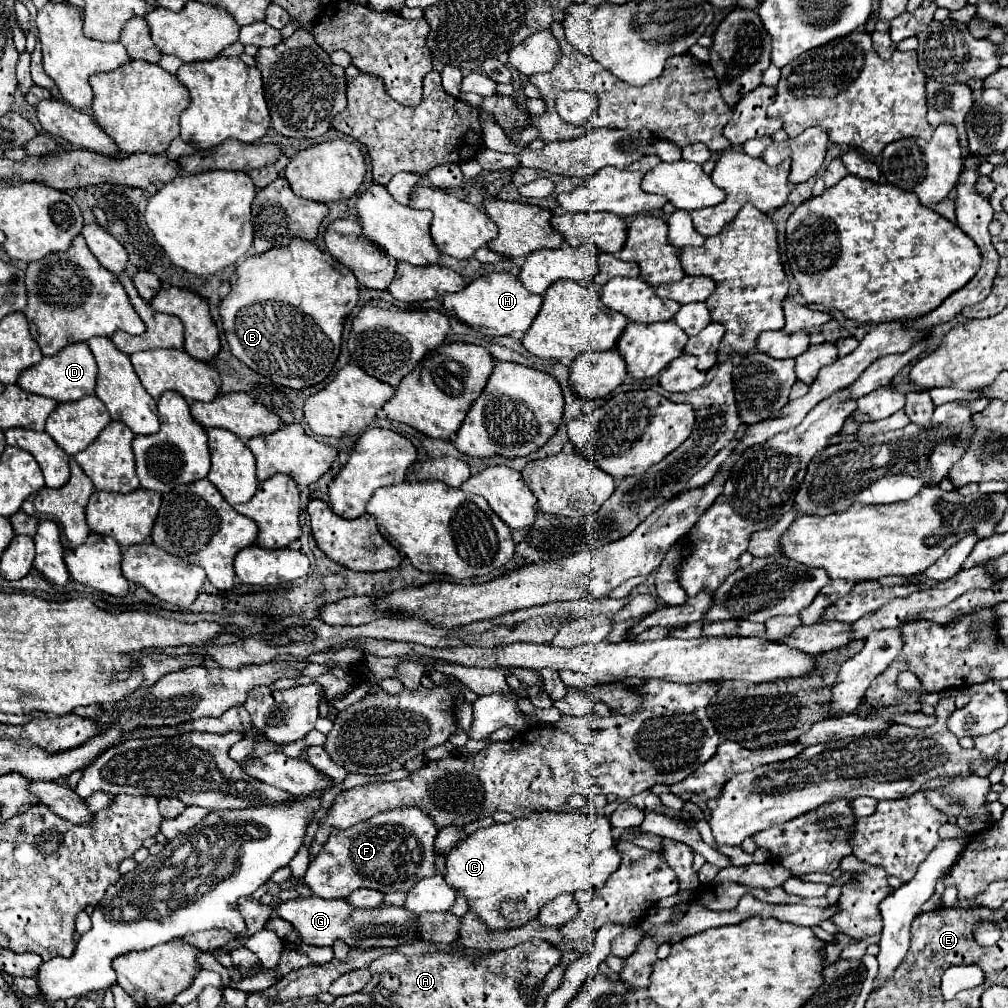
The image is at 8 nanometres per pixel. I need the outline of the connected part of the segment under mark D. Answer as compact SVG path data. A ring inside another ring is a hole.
M71 343L65 349L61 349L57 355L43 357L41 363L25 369L19 375L17 385L29 393L55 399L57 403L65 403L65 401L77 401L85 395L93 395L95 379L97 379L97 363L93 361L93 353L91 353L89 345L87 343Z

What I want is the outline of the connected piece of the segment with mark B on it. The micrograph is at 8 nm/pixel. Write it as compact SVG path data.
M293 239L287 247L273 247L263 255L241 261L231 277L231 293L221 301L219 313L223 327L227 327L229 349L239 361L277 385L303 389L329 377L341 351L343 321L357 307L357 301L359 285L347 267L319 251L311 241Z

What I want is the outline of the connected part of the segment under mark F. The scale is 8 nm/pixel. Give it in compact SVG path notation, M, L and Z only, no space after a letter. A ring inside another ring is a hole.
M399 807L379 813L345 831L335 831L323 845L321 853L311 861L305 883L317 897L343 899L359 887L377 889L381 893L409 891L423 877L437 875L435 837L439 829L433 819L419 807Z

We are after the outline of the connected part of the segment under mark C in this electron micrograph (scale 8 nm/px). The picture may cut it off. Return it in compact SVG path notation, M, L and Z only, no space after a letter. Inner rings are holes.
M527 813L521 819L515 819L505 825L491 825L469 835L465 841L459 841L445 855L445 881L451 885L457 895L463 895L483 921L487 929L513 929L521 927L527 921L535 919L541 907L553 901L559 893L575 891L593 891L601 889L609 875L619 867L621 855L615 849L613 827L607 817L587 817L581 813Z

